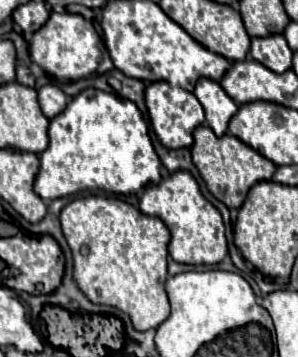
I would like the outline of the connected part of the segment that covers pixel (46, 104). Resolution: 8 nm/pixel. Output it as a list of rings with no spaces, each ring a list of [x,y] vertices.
[[[46,84],[38,90],[38,100],[40,100],[40,106],[42,106],[42,112],[46,118],[54,118],[58,112],[62,112],[62,108],[66,106],[68,98],[66,94],[54,86],[54,84]]]

